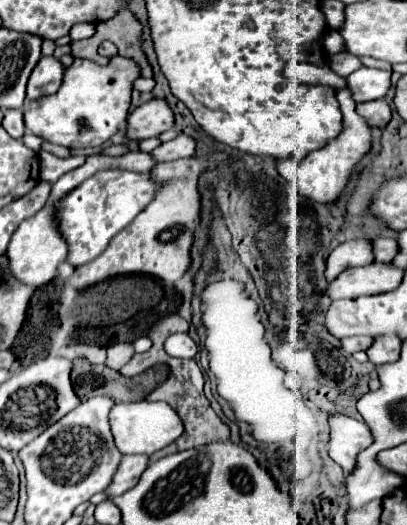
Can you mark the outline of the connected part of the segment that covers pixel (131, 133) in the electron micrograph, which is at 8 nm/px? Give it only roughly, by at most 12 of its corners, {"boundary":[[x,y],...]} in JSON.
{"boundary":[[162,98],[138,106],[128,118],[128,138],[160,136],[174,126]]}

